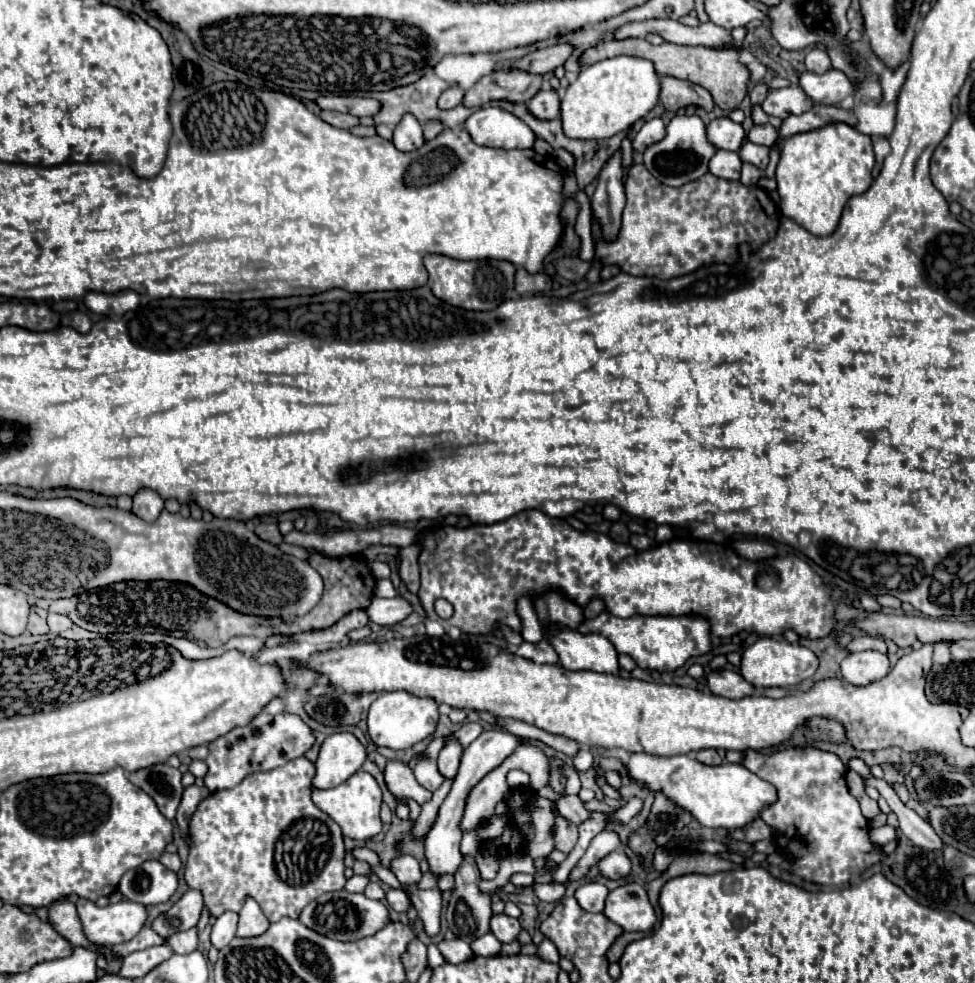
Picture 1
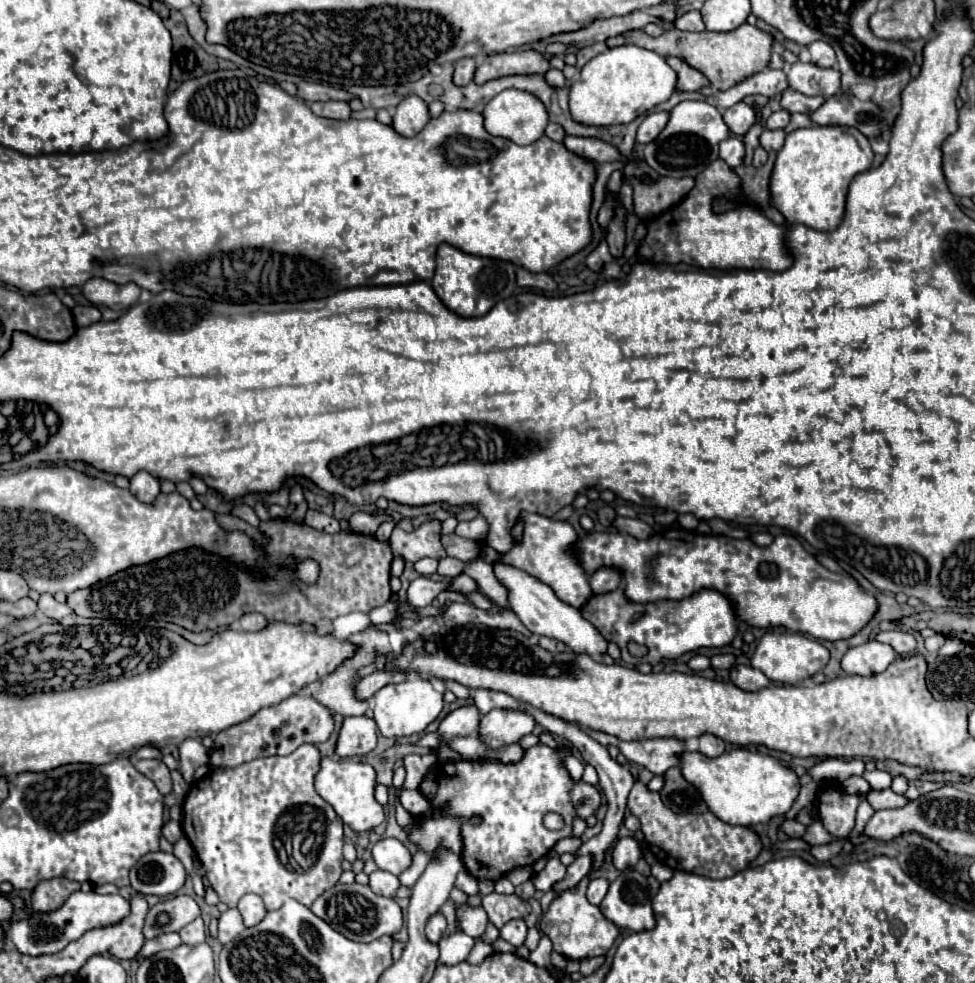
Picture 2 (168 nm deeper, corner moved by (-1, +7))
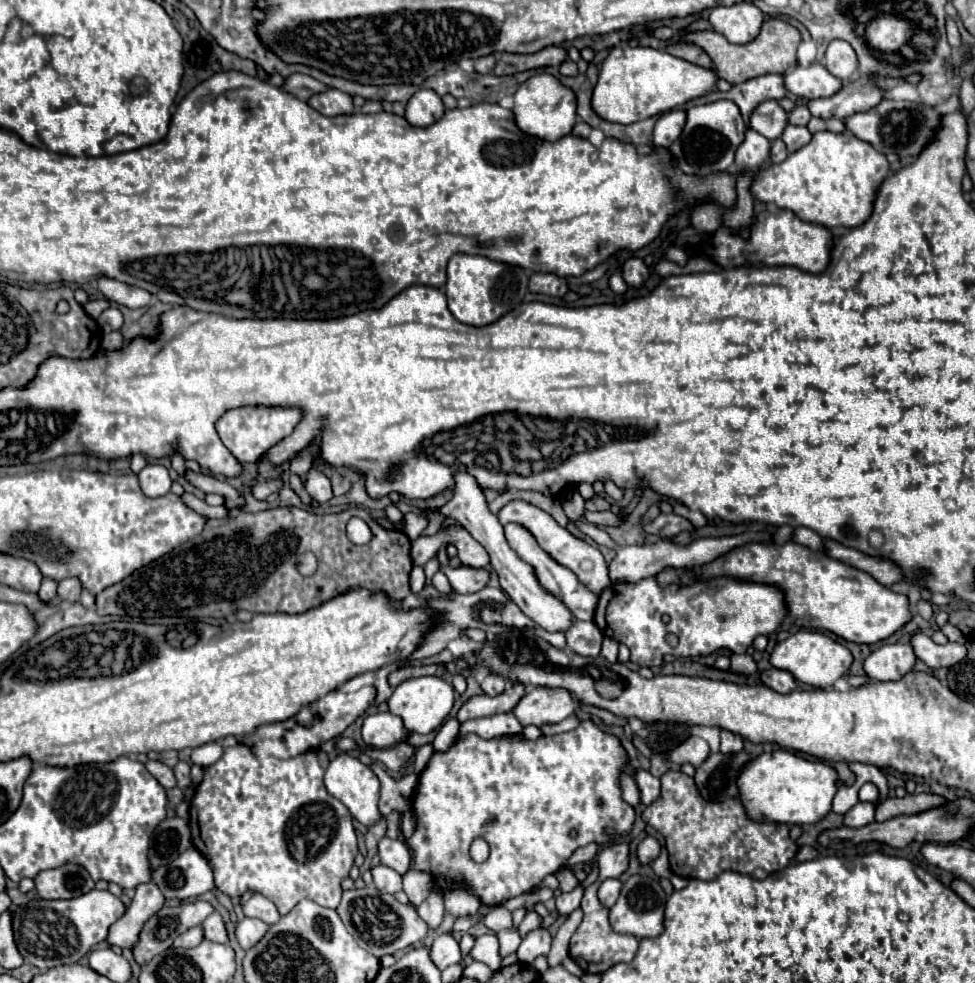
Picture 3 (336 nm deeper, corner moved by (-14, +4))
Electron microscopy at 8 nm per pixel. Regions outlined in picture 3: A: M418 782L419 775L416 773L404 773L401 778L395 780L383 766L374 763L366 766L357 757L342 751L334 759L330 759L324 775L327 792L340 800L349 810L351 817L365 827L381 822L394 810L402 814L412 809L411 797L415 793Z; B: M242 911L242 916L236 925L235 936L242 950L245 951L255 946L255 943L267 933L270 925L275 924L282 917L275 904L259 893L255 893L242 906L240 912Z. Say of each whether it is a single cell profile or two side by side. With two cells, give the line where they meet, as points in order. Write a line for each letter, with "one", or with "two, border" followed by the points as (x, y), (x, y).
A: two, border (370, 766), (370, 769), (379, 781), (378, 809), (384, 816)
B: two, border (242, 916), (256, 917), (269, 925)

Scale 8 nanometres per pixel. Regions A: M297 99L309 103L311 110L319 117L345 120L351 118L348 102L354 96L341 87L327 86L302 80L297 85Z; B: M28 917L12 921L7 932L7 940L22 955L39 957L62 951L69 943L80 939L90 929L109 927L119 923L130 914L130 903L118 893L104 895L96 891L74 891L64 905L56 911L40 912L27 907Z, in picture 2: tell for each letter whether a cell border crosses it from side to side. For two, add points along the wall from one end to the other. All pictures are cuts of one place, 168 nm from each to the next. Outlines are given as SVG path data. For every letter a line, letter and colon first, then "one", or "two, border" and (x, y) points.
A: two, border (347, 102), (345, 100), (330, 99), (311, 101), (309, 103)
B: one

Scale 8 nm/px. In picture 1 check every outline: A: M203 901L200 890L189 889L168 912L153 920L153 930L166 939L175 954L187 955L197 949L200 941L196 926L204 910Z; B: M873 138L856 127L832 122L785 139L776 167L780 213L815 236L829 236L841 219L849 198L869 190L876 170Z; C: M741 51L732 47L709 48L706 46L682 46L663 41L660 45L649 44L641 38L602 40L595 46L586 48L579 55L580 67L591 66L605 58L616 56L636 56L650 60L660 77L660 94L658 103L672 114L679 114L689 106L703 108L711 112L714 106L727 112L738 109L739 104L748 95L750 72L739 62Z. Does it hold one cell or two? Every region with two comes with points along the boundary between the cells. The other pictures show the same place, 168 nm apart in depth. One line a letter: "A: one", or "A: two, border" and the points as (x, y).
A: two, border (195, 928), (177, 931), (166, 939)
B: one
C: two, border (660, 77), (668, 74), (678, 79), (697, 83), (710, 95), (716, 104)

